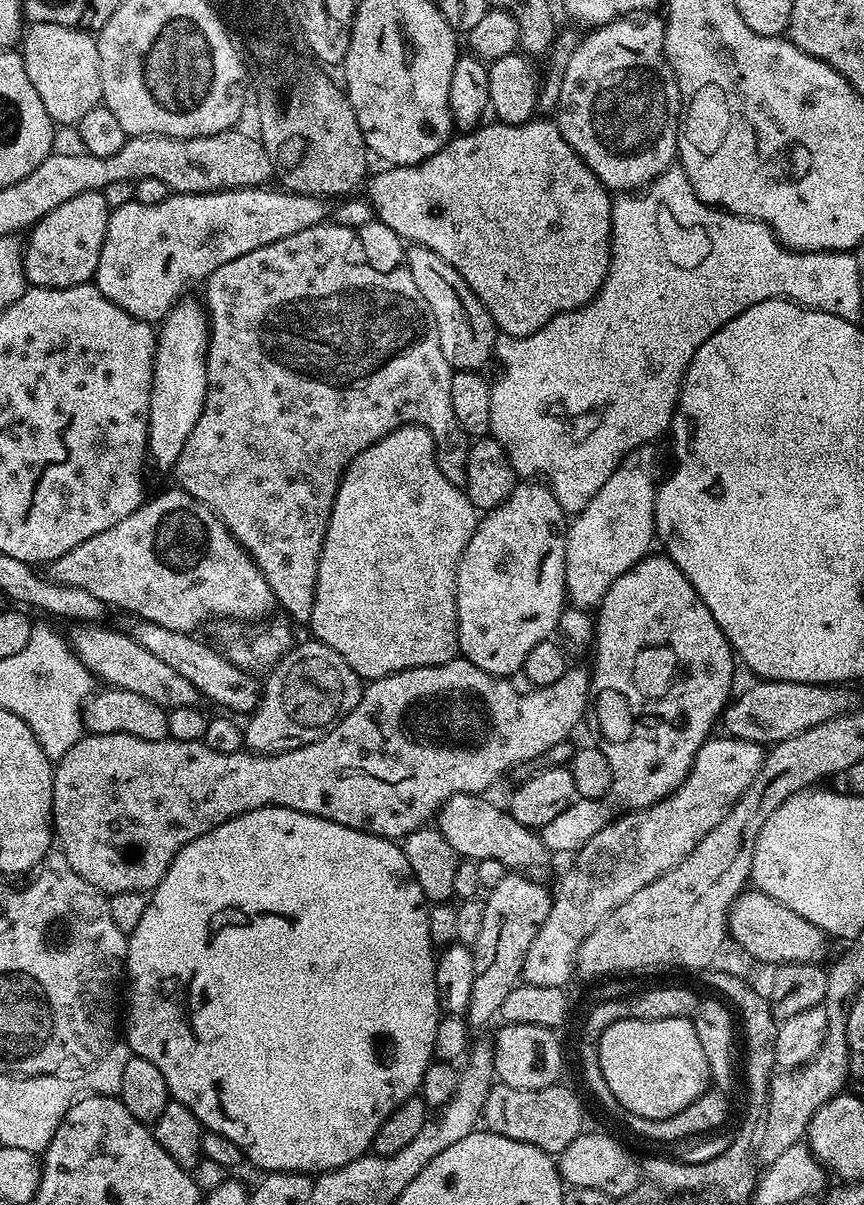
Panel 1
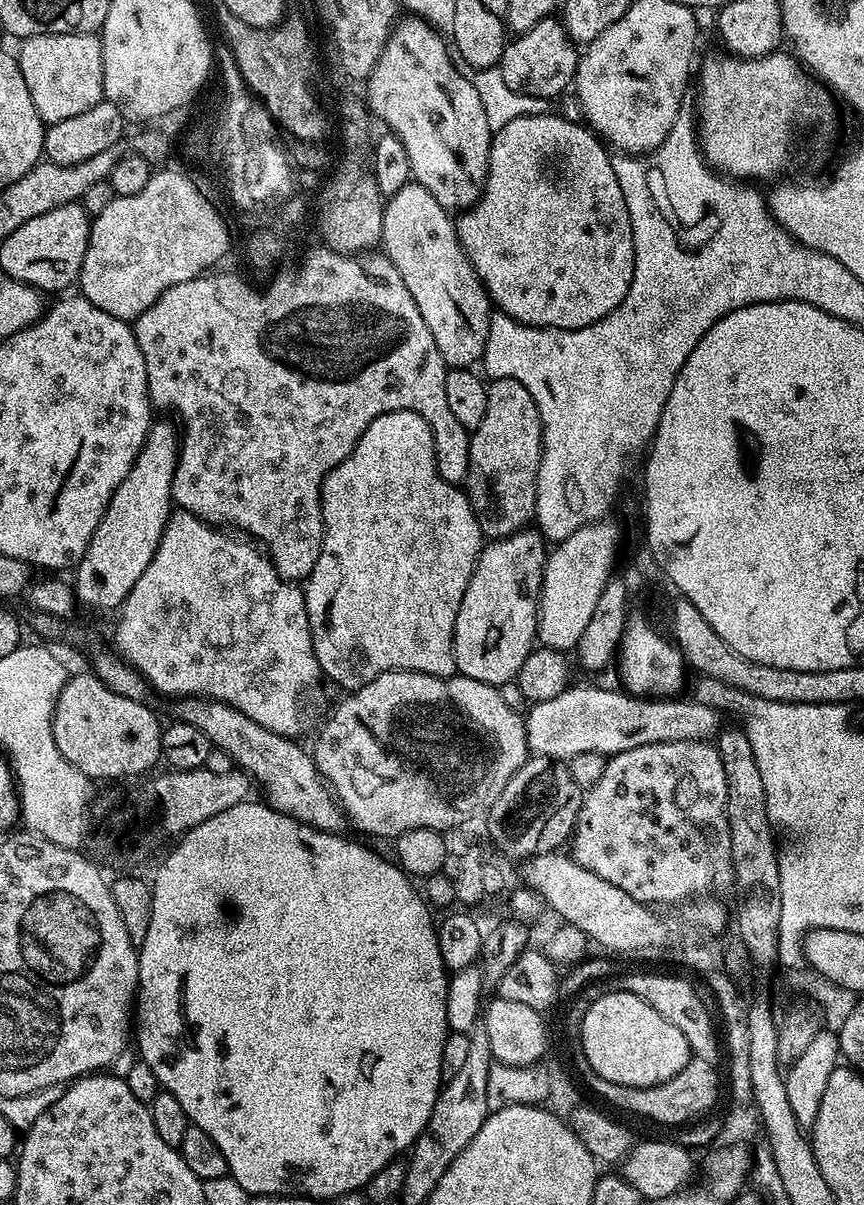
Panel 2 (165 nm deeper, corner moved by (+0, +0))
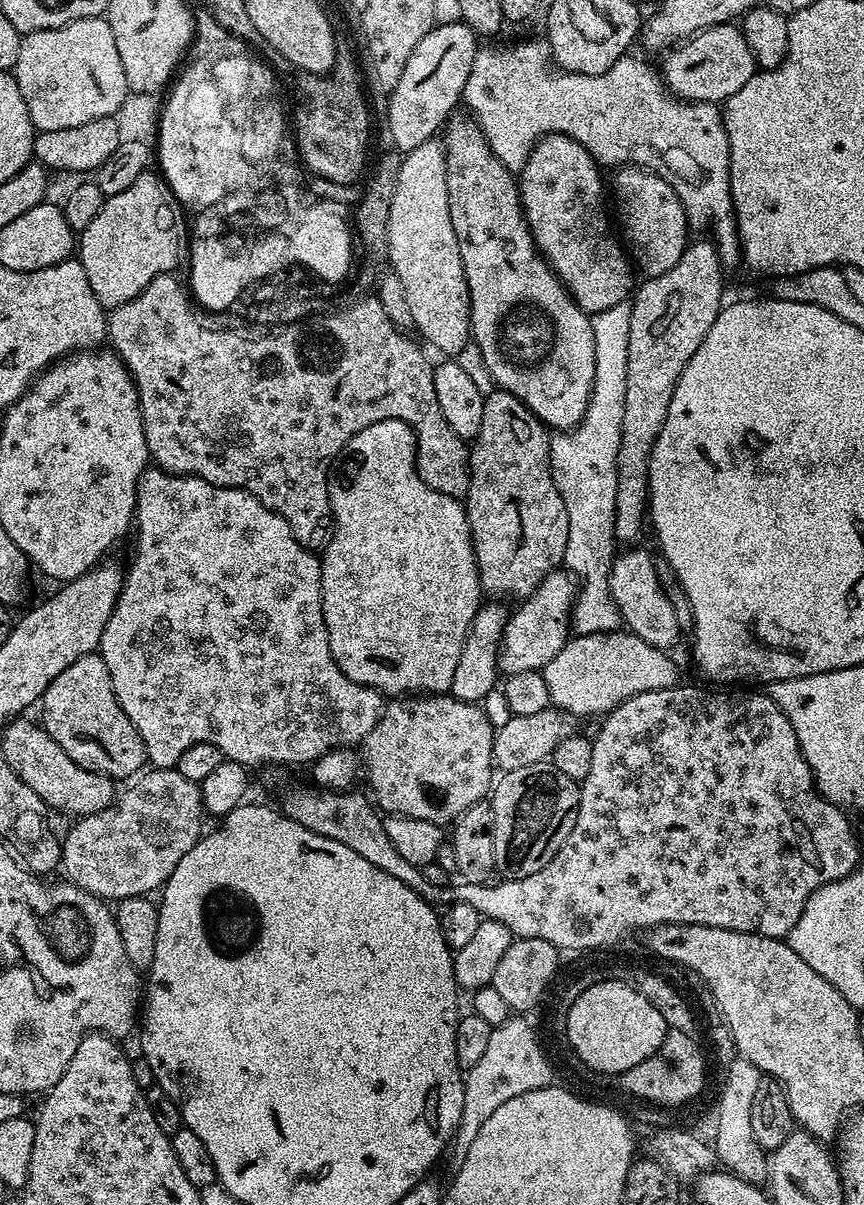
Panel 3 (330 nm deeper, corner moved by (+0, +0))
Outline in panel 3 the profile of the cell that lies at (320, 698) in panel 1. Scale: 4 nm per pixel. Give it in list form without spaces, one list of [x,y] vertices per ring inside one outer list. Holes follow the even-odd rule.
[[[152,768],[129,784],[132,785],[117,795],[111,808],[79,817],[73,823],[76,825],[68,833],[63,833],[60,845],[60,868],[68,875],[65,877],[105,902],[148,896],[155,888],[156,891],[161,889],[170,874],[174,874],[174,866],[182,862],[185,854],[200,839],[200,827],[206,821],[200,785],[182,778],[182,774],[178,774],[175,768]]]

